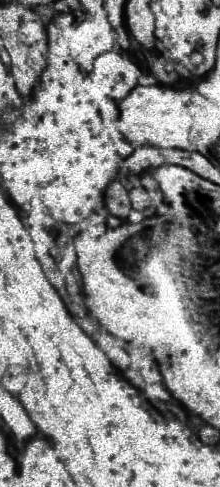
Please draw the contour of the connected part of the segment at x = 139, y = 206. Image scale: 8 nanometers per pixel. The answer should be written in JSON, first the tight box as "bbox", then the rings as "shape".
{"bbox":[129,186,151,210],"shape":[[[141,186],[131,188],[131,190],[129,190],[129,196],[131,196],[131,202],[133,202],[133,208],[135,208],[135,210],[145,210],[145,208],[149,208],[149,204],[151,204],[149,194],[147,194],[145,188],[141,188]]]}

